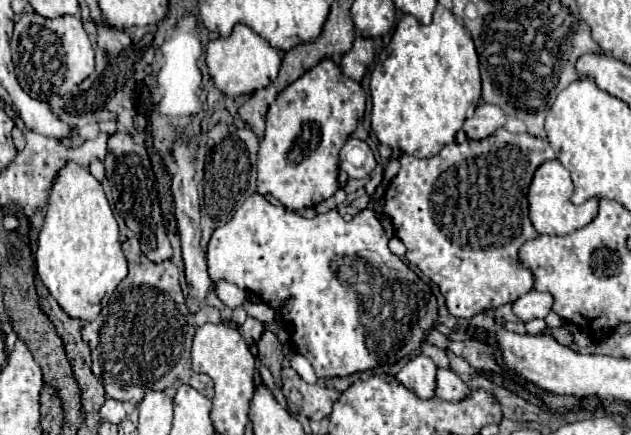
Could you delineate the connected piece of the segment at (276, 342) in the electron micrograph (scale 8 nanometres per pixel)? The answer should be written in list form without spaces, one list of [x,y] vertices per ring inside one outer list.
[[[264,331],[262,339],[258,341],[258,359],[264,367],[270,369],[274,383],[280,387],[280,371],[282,371],[282,359],[284,359],[284,345],[272,331]]]

